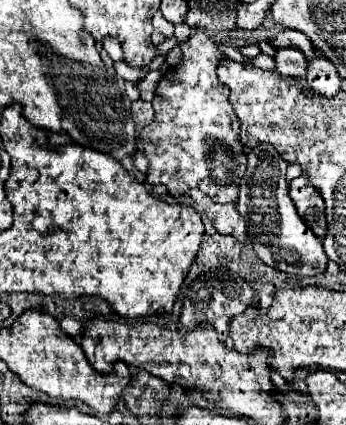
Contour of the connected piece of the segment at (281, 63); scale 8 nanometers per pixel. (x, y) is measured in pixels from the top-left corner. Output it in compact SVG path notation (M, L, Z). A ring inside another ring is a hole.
M275 48L275 70L283 76L305 76L305 56L297 48Z

